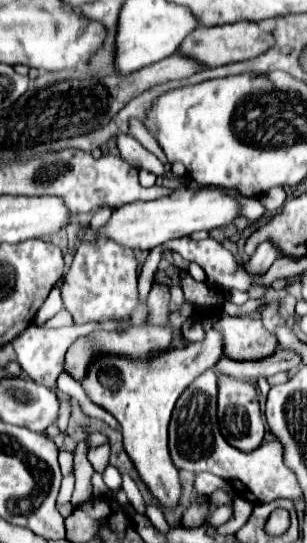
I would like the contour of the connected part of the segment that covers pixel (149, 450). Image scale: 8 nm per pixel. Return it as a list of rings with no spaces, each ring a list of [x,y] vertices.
[[[216,329],[206,331],[204,341],[190,343],[180,349],[170,349],[142,359],[126,355],[102,353],[88,365],[86,377],[80,381],[82,389],[92,403],[112,413],[124,435],[124,449],[134,461],[142,481],[148,485],[152,495],[166,507],[174,509],[180,497],[178,469],[172,465],[168,453],[168,423],[178,397],[194,383],[204,371],[212,369],[222,357],[222,335]]]

